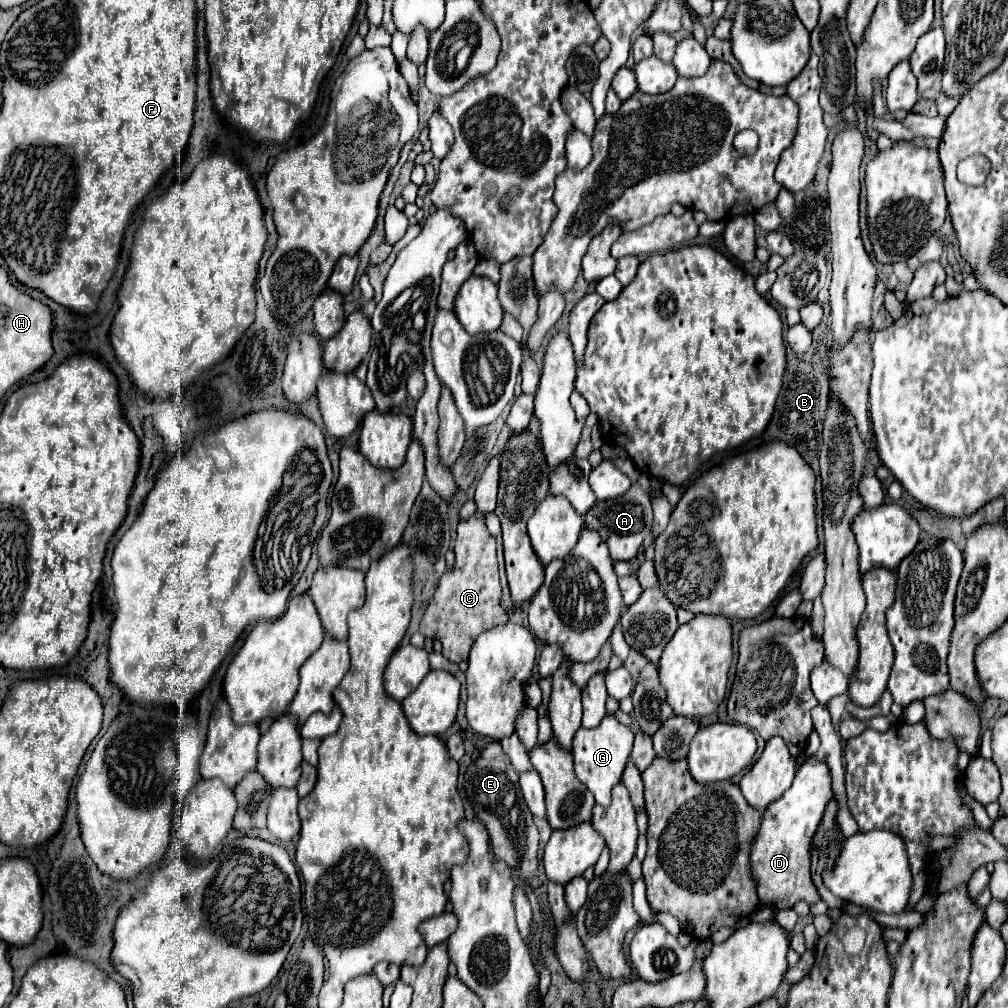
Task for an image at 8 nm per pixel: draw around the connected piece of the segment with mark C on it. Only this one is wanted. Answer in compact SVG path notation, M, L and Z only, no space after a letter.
M479 516L461 520L455 540L455 564L441 576L437 592L433 594L433 600L429 602L421 620L421 634L425 638L437 636L443 644L443 654L457 664L469 658L471 646L481 632L509 620L507 612L499 604L501 588L495 546L495 538L489 534L485 522Z

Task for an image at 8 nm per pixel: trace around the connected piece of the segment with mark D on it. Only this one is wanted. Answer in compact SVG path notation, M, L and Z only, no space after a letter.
M811 758L797 770L791 788L779 800L775 800L771 808L765 808L759 830L751 844L751 874L757 880L757 892L765 906L771 906L775 910L787 910L787 908L793 908L797 900L807 900L815 904L821 898L817 894L817 888L813 888L813 882L811 882L811 872L809 872L811 854L809 852L811 852L813 832L817 830L823 818L823 810L831 798L833 798L833 788L831 788L831 772L827 764L823 760Z

